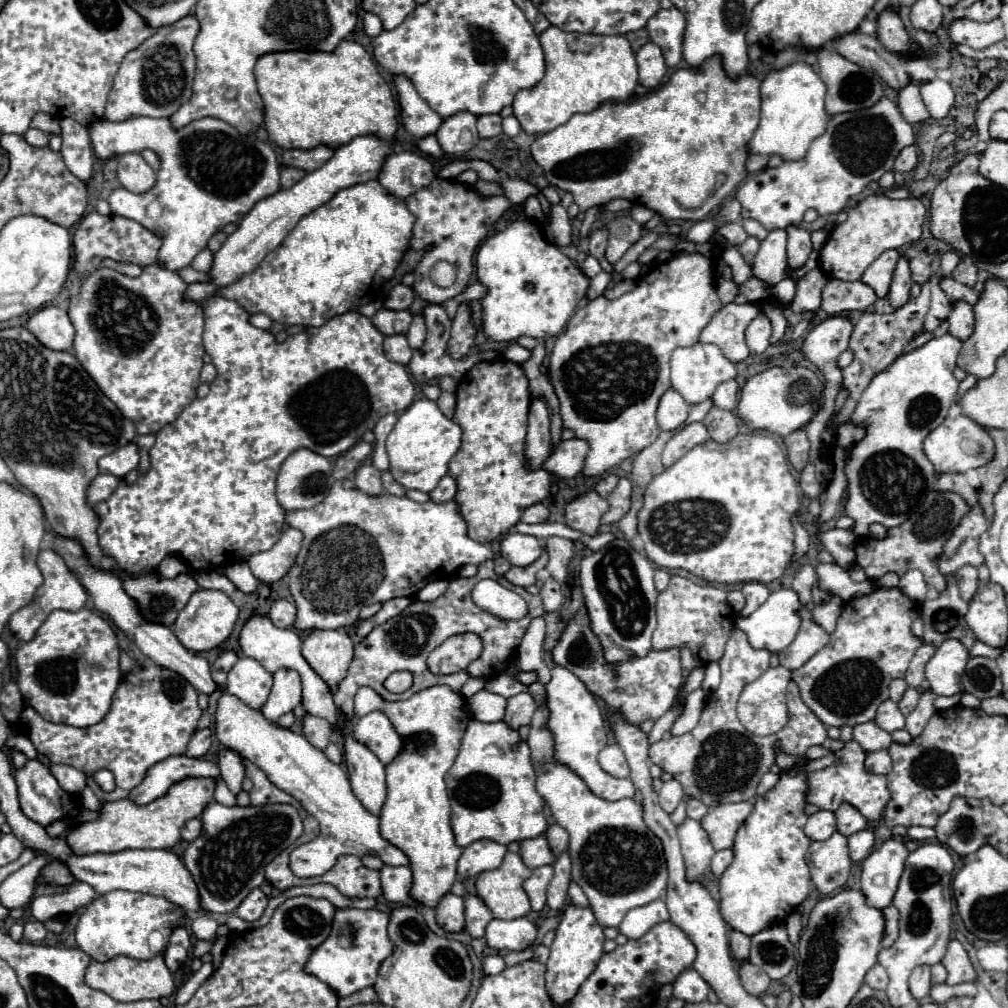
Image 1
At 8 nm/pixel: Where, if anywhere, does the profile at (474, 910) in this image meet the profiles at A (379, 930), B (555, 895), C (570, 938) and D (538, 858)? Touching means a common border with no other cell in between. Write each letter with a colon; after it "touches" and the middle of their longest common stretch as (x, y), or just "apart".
A: apart
B: apart
C: apart
D: apart

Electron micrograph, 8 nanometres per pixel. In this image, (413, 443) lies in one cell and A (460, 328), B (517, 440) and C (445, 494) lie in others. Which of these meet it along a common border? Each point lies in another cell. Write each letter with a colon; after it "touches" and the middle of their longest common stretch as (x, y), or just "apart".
A: apart
B: touches (460, 444)
C: touches (437, 483)

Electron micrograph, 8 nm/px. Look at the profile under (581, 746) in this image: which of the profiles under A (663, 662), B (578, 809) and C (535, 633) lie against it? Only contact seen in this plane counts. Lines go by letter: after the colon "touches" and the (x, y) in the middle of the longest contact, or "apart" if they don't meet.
A: touches (578, 679)
B: touches (571, 769)
C: touches (550, 677)

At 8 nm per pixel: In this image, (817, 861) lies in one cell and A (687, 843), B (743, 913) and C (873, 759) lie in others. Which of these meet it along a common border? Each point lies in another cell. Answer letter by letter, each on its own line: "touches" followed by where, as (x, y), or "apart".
A: apart
B: touches (809, 868)
C: apart

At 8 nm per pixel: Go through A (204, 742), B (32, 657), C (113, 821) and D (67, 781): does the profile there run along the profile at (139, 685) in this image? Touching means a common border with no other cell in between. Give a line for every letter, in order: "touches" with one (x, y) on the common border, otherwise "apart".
A: touches (189, 741)
B: touches (75, 725)
C: touches (115, 799)
D: touches (73, 767)

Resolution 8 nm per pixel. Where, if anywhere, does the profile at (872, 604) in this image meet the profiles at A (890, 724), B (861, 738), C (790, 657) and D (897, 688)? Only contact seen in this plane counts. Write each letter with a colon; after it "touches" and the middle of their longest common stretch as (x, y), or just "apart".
A: touches (878, 706)
B: touches (863, 723)
C: touches (813, 655)
D: touches (889, 683)

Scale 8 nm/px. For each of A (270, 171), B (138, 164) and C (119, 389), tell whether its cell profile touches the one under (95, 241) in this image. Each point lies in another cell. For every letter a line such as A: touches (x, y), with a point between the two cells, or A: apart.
A: touches (145, 228)
B: apart
C: touches (93, 271)

